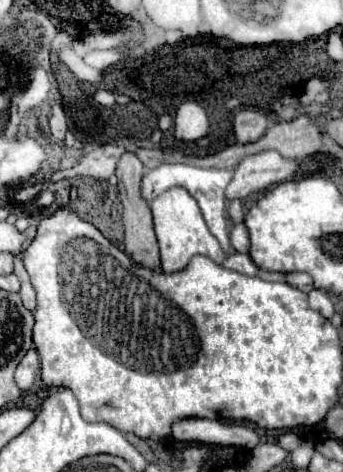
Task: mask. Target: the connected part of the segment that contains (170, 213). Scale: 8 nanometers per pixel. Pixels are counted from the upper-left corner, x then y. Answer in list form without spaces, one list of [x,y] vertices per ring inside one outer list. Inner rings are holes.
[[[175,187],[175,189],[169,189],[163,195],[159,195],[155,201],[151,201],[151,213],[153,213],[153,223],[155,223],[155,235],[159,241],[163,273],[183,271],[187,267],[187,263],[191,261],[191,257],[195,257],[195,255],[205,255],[205,257],[213,259],[215,263],[223,263],[225,253],[223,253],[219,241],[207,229],[203,215],[199,211],[199,205],[185,189]]]

